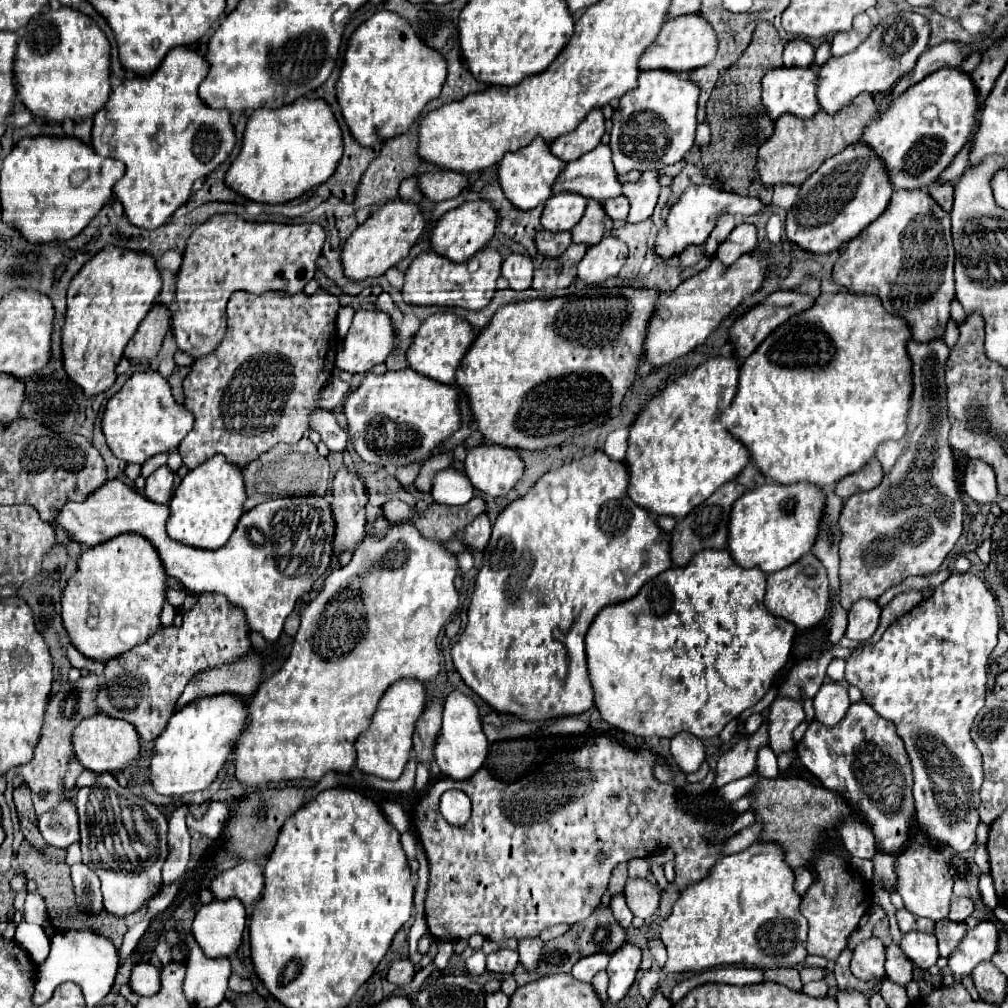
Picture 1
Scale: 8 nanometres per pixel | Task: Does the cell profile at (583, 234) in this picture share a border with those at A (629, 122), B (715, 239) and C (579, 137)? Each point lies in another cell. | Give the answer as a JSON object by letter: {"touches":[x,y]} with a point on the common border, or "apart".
{"A":"apart","B":"apart","C":"apart"}

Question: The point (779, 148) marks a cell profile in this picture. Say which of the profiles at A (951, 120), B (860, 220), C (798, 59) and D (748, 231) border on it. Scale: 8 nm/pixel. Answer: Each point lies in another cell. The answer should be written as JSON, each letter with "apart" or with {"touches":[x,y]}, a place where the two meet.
{"A":{"touches":[865,123]},"B":{"touches":[826,159]},"C":"apart","D":"apart"}

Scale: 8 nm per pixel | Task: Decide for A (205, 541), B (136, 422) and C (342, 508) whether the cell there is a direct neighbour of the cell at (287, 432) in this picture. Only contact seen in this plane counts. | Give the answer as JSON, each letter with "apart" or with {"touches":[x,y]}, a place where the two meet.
{"A":{"touches":[213,457]},"B":{"touches":[191,427]},"C":"apart"}

